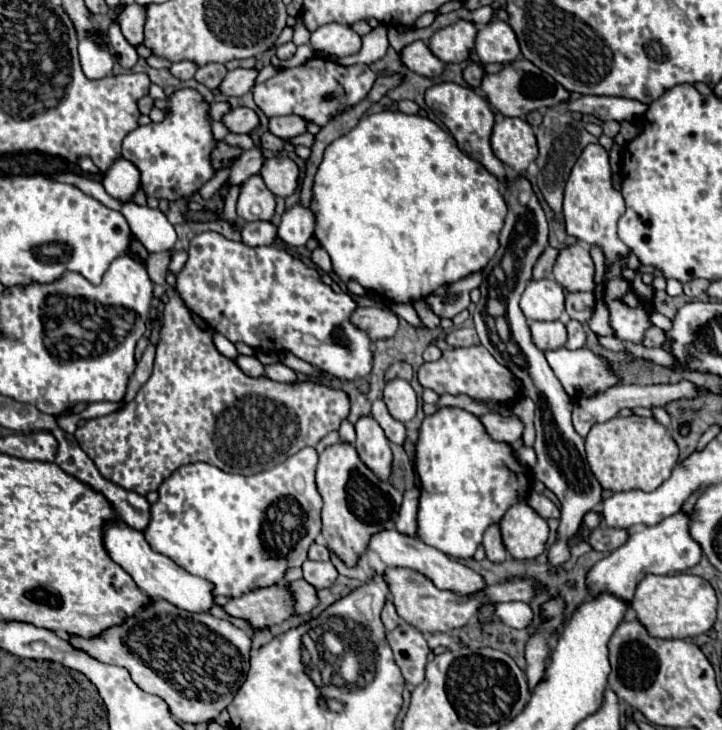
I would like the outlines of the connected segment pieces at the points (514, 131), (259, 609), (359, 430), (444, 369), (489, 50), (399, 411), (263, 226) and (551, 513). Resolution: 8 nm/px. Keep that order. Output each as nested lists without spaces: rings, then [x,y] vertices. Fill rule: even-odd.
[[[504,118],[494,124],[492,150],[502,164],[516,172],[524,172],[538,156],[536,136],[524,118]]]
[[[282,584],[248,592],[236,600],[228,600],[228,604],[222,608],[228,616],[246,620],[252,634],[260,632],[262,628],[282,624],[294,612],[292,598]]]
[[[360,418],[356,422],[356,450],[360,460],[380,478],[388,480],[392,472],[392,450],[390,442],[380,428],[380,424],[372,418]]]
[[[482,346],[444,350],[440,360],[422,364],[422,368],[418,370],[418,380],[424,388],[432,388],[438,394],[468,394],[476,400],[494,400],[506,406],[514,404],[520,396],[520,382]]]
[[[490,20],[484,28],[478,30],[474,52],[484,64],[510,64],[520,58],[520,46],[514,30],[508,26],[508,22],[502,20]]]
[[[390,380],[384,388],[384,402],[392,418],[408,422],[416,416],[416,392],[406,380]]]
[[[248,222],[242,228],[242,244],[246,246],[270,246],[276,238],[276,226],[270,222]]]
[[[530,492],[530,508],[534,508],[534,512],[538,512],[542,518],[560,518],[560,510],[556,508],[556,504],[546,498],[544,494],[538,494],[538,492]]]

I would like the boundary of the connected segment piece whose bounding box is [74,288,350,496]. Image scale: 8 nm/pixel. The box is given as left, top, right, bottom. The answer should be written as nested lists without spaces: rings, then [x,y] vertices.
[[[168,288],[168,298],[170,302],[166,304],[164,308],[164,328],[160,332],[160,342],[158,342],[158,348],[156,348],[156,360],[154,360],[154,372],[152,376],[148,378],[148,382],[140,388],[140,392],[136,394],[136,398],[126,404],[126,408],[114,412],[114,414],[108,414],[108,416],[100,416],[100,418],[94,418],[94,420],[88,420],[84,426],[78,426],[76,430],[76,440],[80,444],[80,448],[94,460],[96,468],[100,470],[100,474],[108,480],[112,480],[114,484],[122,486],[124,490],[132,490],[132,492],[138,492],[140,496],[146,496],[148,492],[152,490],[158,490],[158,486],[162,484],[162,480],[166,480],[176,468],[184,466],[184,464],[190,464],[190,462],[208,462],[208,464],[214,464],[218,466],[220,470],[224,472],[236,472],[236,474],[256,474],[256,472],[262,472],[262,470],[268,470],[272,468],[274,464],[282,462],[284,460],[284,454],[286,456],[292,456],[296,454],[298,450],[306,448],[306,446],[316,446],[318,440],[322,440],[328,432],[332,430],[338,430],[340,422],[348,416],[350,412],[350,398],[344,390],[338,390],[338,388],[330,388],[330,386],[324,386],[324,384],[318,384],[314,380],[296,380],[294,384],[282,384],[282,382],[274,382],[266,376],[258,376],[258,378],[252,378],[252,376],[246,376],[234,360],[230,358],[224,358],[222,354],[218,354],[218,350],[214,348],[214,342],[212,342],[212,332],[202,332],[190,318],[190,312],[188,308],[184,306],[184,302],[180,300],[180,296]]]

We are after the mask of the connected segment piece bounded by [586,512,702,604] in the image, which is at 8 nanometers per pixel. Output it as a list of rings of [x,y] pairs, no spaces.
[[[678,512],[678,514],[662,520],[660,524],[644,526],[642,530],[632,534],[626,540],[626,544],[616,548],[612,554],[602,558],[588,570],[586,586],[588,586],[590,594],[592,596],[612,594],[612,596],[620,598],[622,602],[630,604],[638,582],[646,574],[674,574],[674,572],[684,572],[684,570],[694,568],[700,562],[702,548],[690,538],[688,524],[690,524],[690,516]]]

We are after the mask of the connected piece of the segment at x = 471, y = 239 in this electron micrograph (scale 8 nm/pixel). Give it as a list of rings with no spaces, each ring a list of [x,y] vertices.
[[[384,110],[378,114],[368,114],[362,116],[360,122],[344,136],[336,138],[334,142],[330,142],[324,150],[324,158],[316,170],[314,176],[314,184],[312,184],[312,204],[310,204],[314,216],[316,216],[316,228],[314,228],[314,238],[320,242],[320,246],[328,252],[330,260],[332,260],[332,270],[336,272],[336,276],[342,282],[350,282],[356,280],[358,284],[362,284],[366,290],[388,298],[392,302],[416,302],[416,300],[424,300],[428,298],[436,288],[444,286],[444,284],[452,284],[472,272],[478,272],[482,268],[486,268],[486,264],[494,258],[496,250],[498,250],[498,232],[502,230],[502,220],[506,216],[506,202],[500,194],[500,182],[474,158],[466,156],[454,136],[446,130],[442,130],[438,124],[434,124],[428,118],[422,116],[410,116],[404,112],[392,112],[392,110]]]

